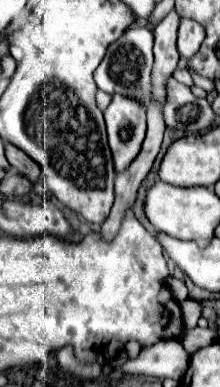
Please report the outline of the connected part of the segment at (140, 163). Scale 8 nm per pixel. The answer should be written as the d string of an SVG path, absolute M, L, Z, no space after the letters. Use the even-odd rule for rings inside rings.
M152 107L148 111L148 133L146 133L142 151L138 153L138 157L132 161L132 165L126 171L116 175L116 201L114 201L114 207L112 207L108 219L104 221L104 225L100 225L100 235L108 243L116 237L126 211L134 207L138 187L140 187L142 179L148 175L148 171L160 151L166 125L164 125L162 113L158 109L160 107Z

